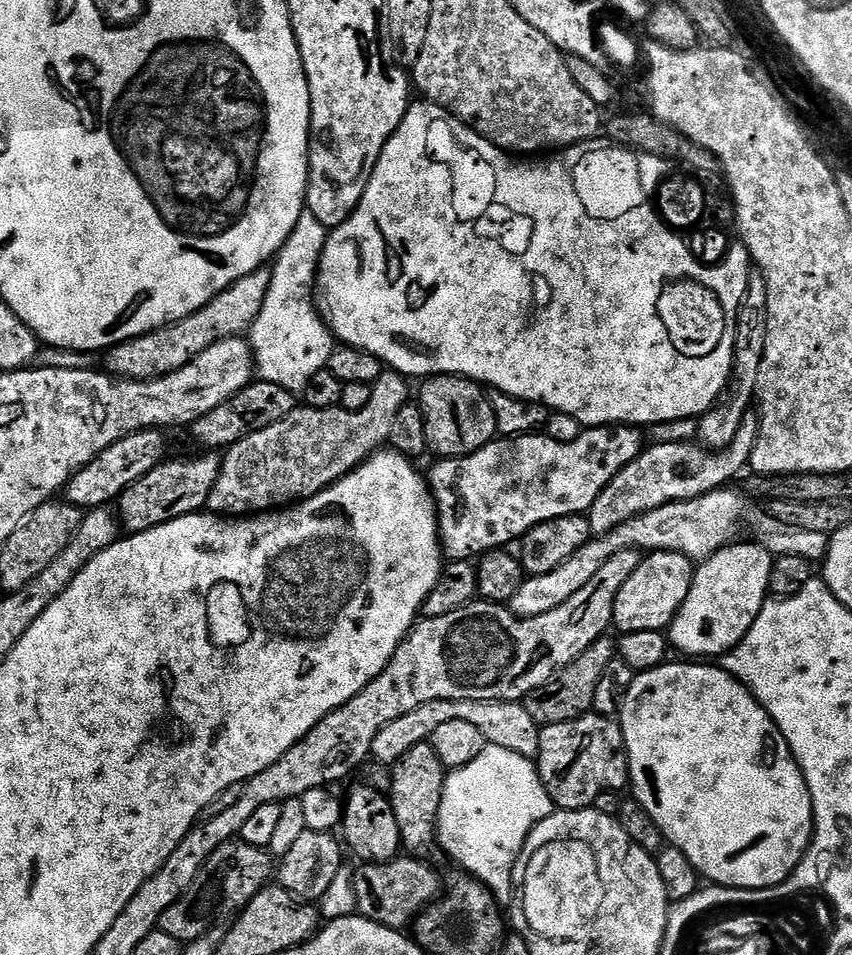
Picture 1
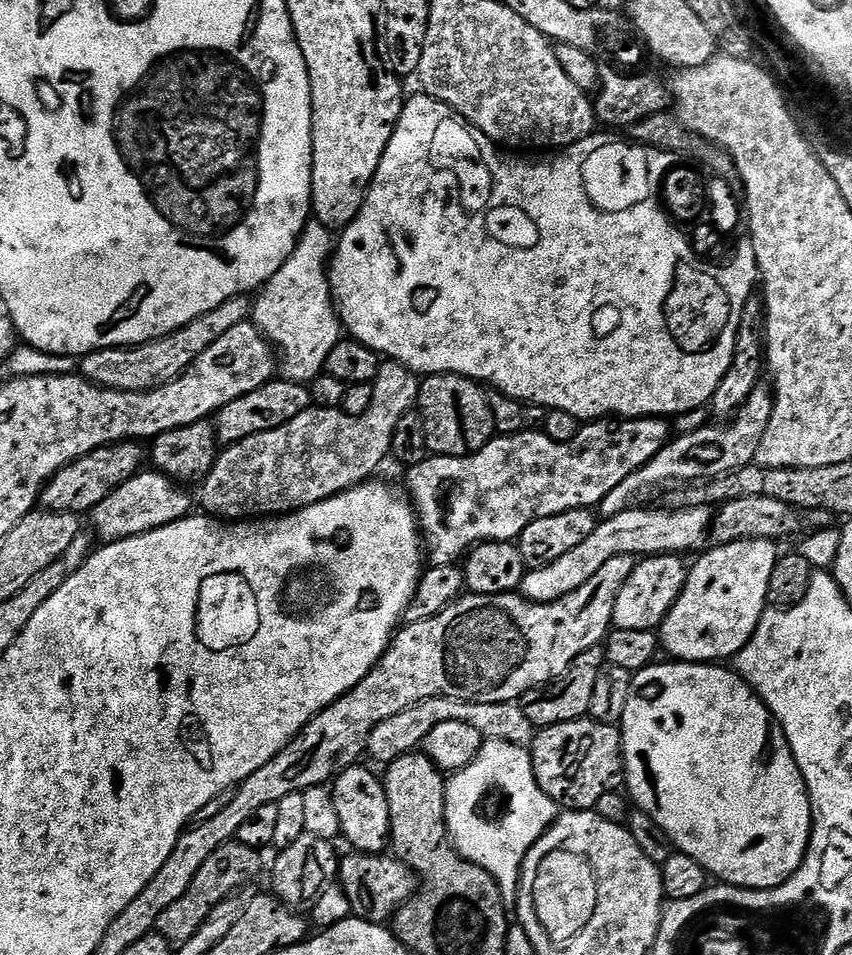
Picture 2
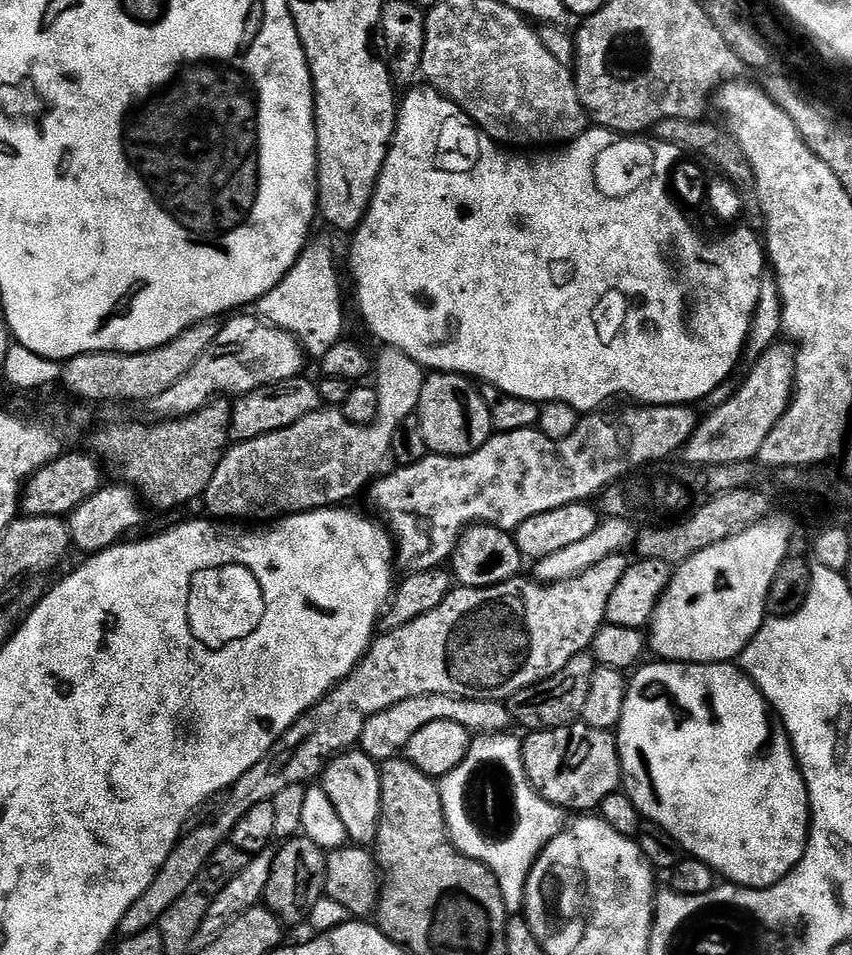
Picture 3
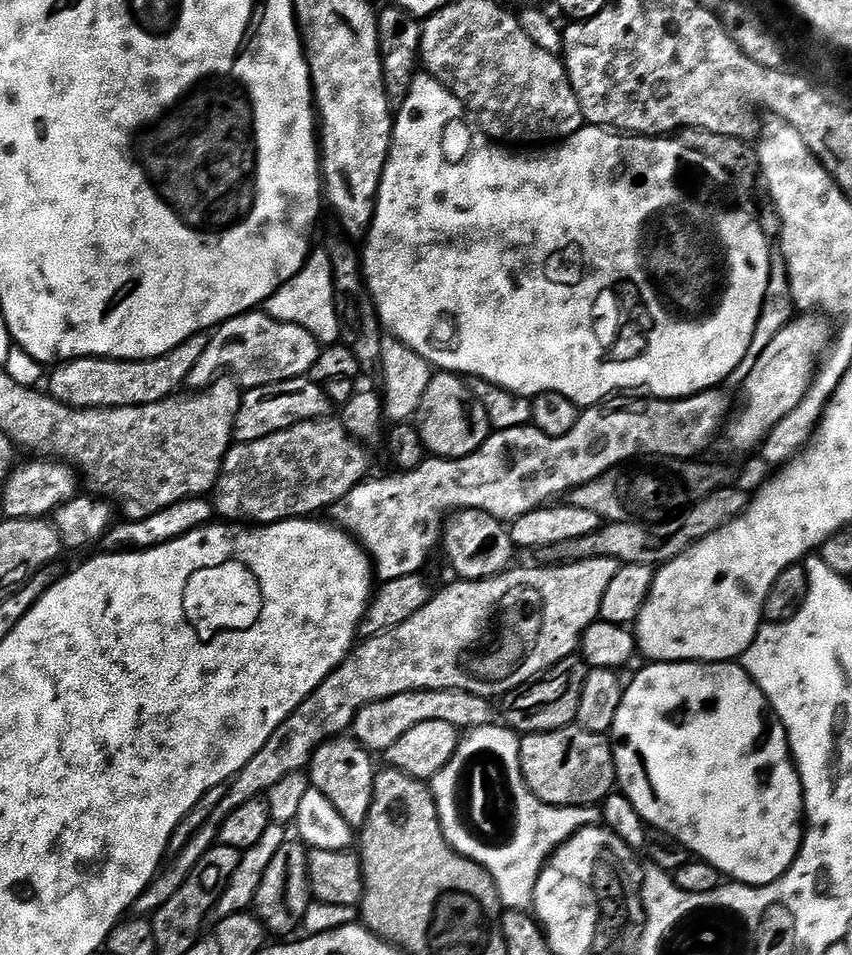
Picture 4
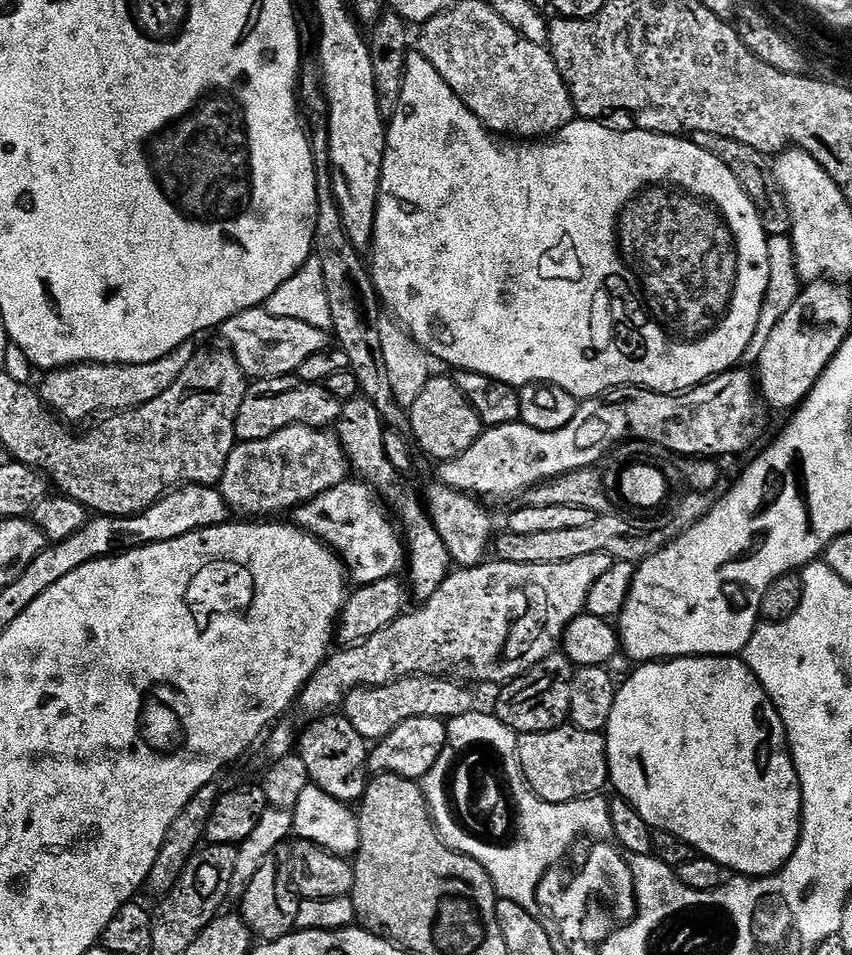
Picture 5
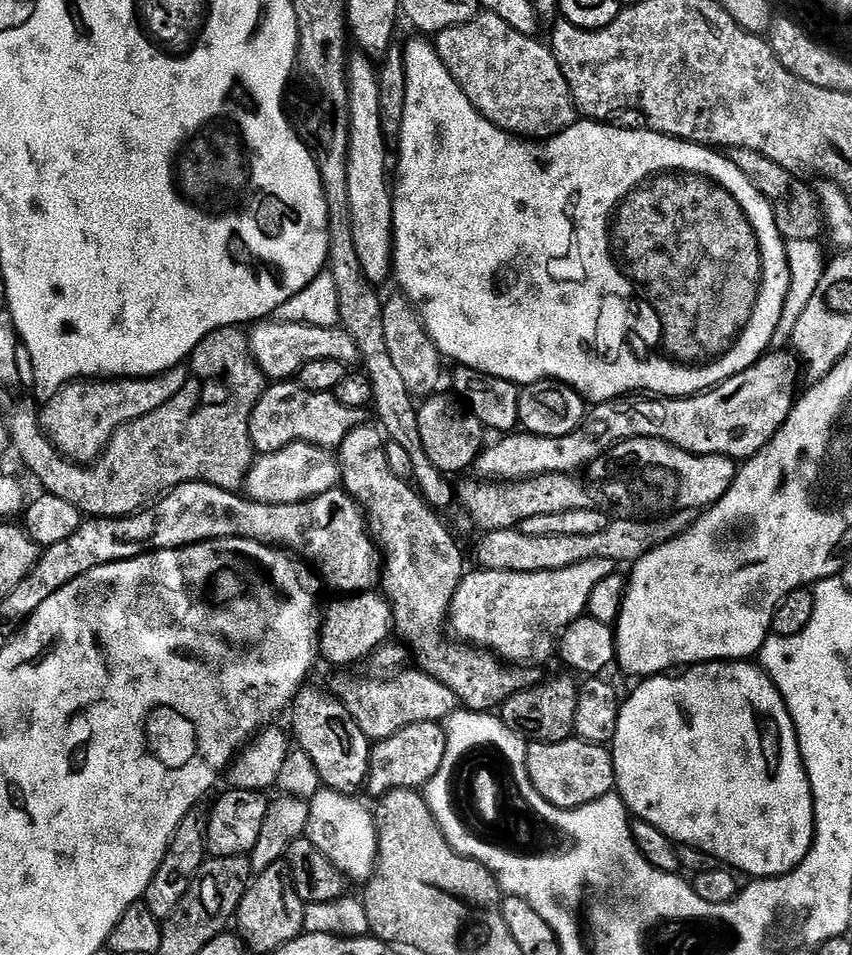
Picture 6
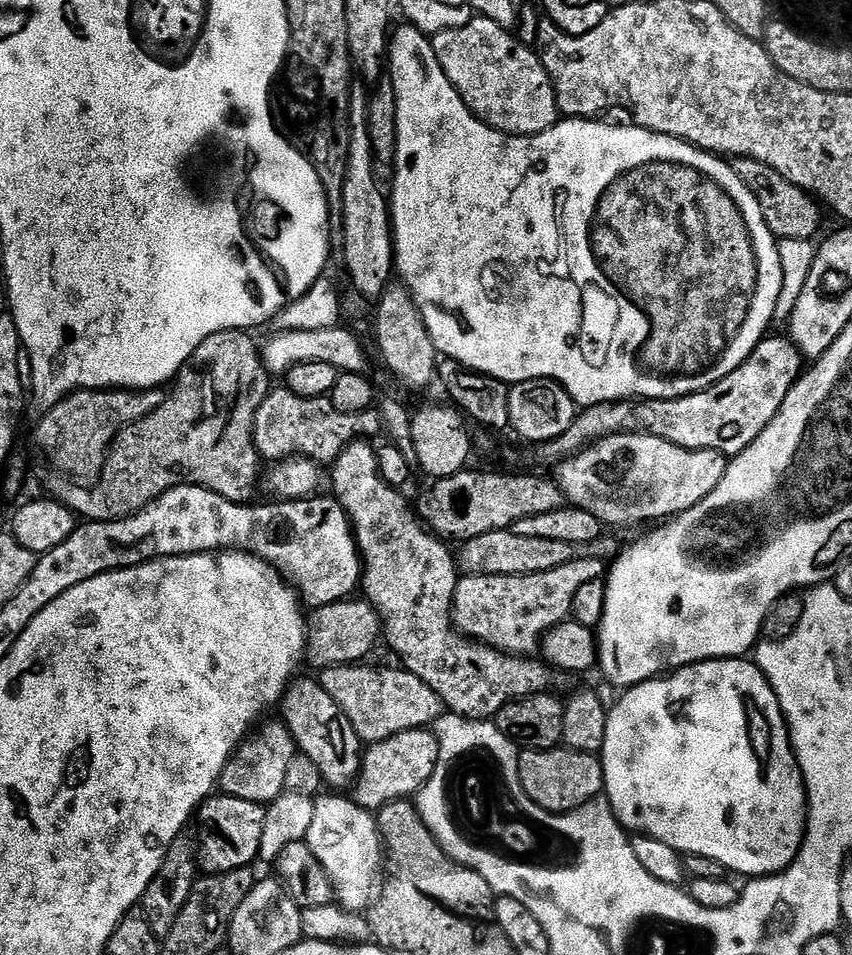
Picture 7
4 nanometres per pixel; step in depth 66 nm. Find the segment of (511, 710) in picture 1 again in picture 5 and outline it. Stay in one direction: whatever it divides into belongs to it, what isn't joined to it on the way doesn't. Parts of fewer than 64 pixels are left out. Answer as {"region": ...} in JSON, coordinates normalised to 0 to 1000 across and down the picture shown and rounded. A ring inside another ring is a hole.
{"region":[[[487,708],[466,712],[448,720],[423,720],[412,725],[401,739],[406,753],[415,760],[415,764],[420,764],[420,769],[425,769],[427,775],[445,777],[484,752],[514,752],[525,756],[560,745],[561,737],[549,720],[553,719],[531,710]]]}

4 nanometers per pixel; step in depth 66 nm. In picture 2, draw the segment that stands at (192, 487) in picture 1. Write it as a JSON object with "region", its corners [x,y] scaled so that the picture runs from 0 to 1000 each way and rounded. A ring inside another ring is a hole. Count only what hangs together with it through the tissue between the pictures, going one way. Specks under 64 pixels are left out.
{"region":[[[165,492],[162,497],[143,505],[138,513],[129,513],[129,517],[124,517],[124,521],[120,521],[120,526],[115,526],[115,530],[108,532],[106,543],[109,555],[107,556],[112,564],[122,570],[133,570],[215,545],[228,532],[227,516],[224,519],[216,511],[219,510],[215,506],[202,503],[189,494]]]}

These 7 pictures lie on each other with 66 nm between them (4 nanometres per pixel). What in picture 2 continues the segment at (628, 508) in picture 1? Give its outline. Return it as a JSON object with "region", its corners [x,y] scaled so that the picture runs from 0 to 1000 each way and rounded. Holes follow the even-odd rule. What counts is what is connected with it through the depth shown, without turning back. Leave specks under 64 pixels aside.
{"region":[[[893,400],[876,417],[876,421],[864,430],[864,435],[853,442],[835,442],[827,448],[817,448],[804,457],[785,460],[763,484],[750,490],[739,501],[725,505],[711,521],[702,529],[705,541],[712,542],[721,538],[730,538],[730,534],[743,531],[755,515],[764,511],[778,512],[795,505],[809,503],[832,503],[839,498],[852,498],[871,488],[884,485],[890,475],[890,466],[894,464],[894,454],[899,454],[899,445],[904,442],[904,434],[908,427],[906,408],[900,401]]]}

